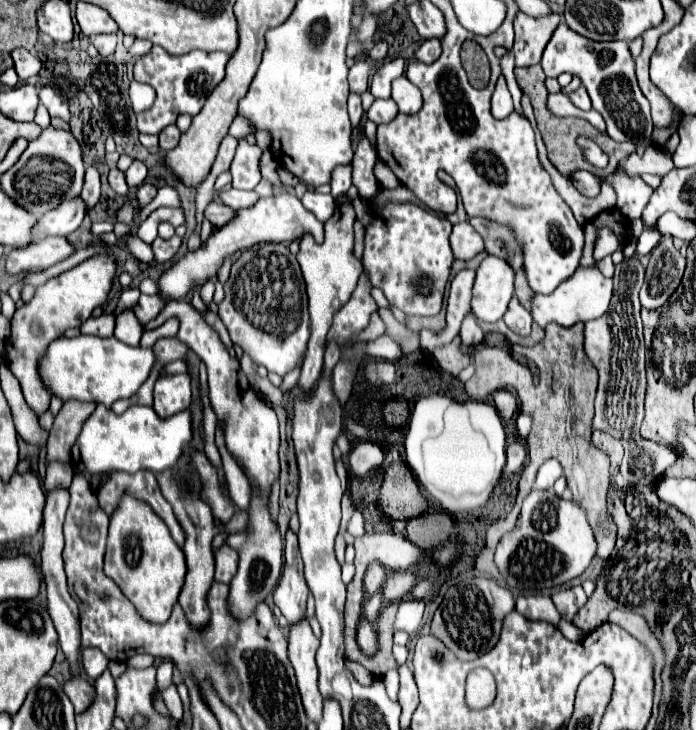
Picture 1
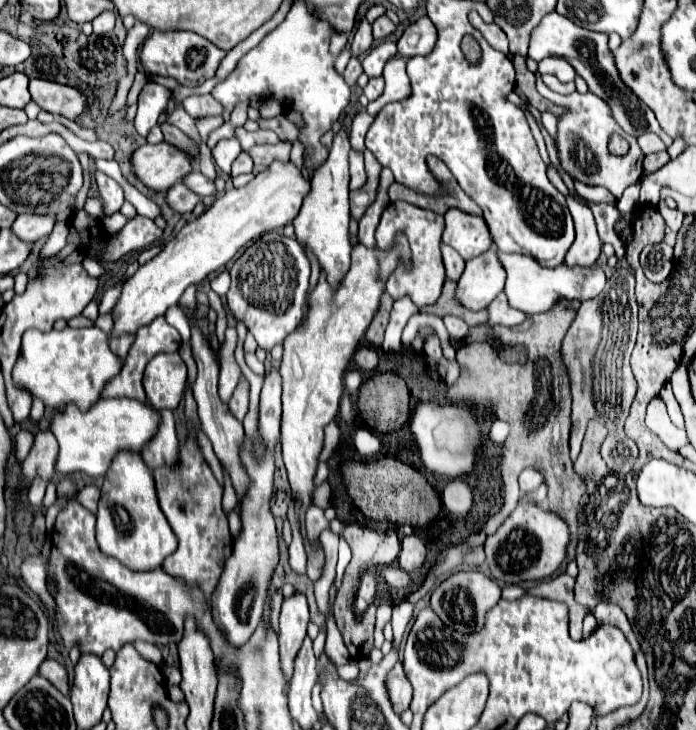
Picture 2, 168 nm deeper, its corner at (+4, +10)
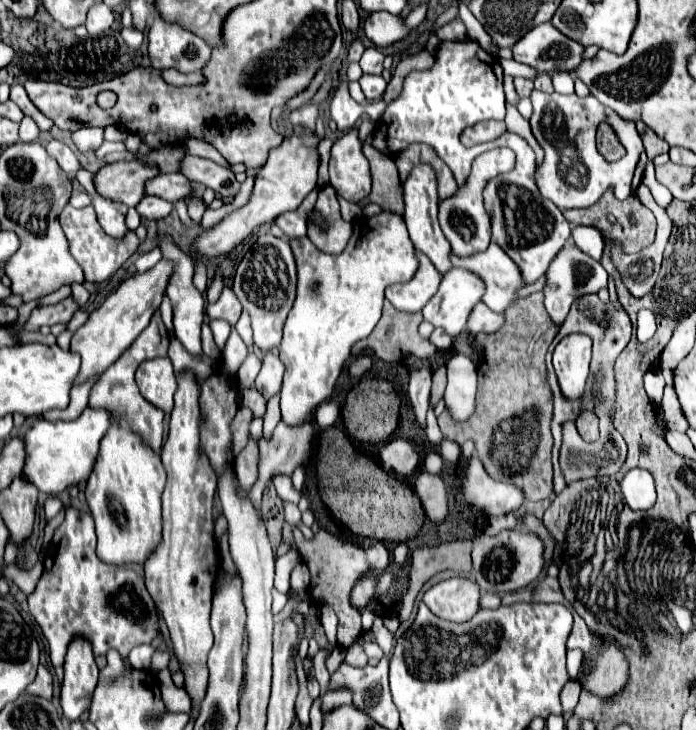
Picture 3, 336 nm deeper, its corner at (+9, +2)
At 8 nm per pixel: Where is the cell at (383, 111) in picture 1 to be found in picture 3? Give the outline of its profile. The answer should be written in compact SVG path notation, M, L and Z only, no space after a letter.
M363 74L361 80L359 80L359 84L361 84L361 90L363 90L363 94L365 94L367 100L383 98L385 86L387 86L381 76L369 76L369 74Z

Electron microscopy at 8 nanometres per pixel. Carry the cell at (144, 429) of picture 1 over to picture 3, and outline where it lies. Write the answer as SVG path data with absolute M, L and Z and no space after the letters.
M85 408L81 416L71 422L47 422L37 418L33 428L25 434L27 462L23 476L49 496L57 496L73 484L87 482L99 454L99 442L111 428L113 418L107 408Z

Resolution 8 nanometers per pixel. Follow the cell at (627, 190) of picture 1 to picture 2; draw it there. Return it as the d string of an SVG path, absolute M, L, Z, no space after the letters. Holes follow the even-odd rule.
M538 78L538 92L548 98L550 102L554 102L556 106L562 106L566 112L564 116L560 116L558 120L558 134L556 134L556 142L558 142L558 160L562 170L576 182L588 184L588 186L602 186L606 190L610 190L616 198L622 196L622 192L636 184L638 178L642 176L642 160L644 160L644 152L640 150L636 138L624 130L620 130L620 126L616 124L616 120L612 118L612 110L608 106L608 102L604 102L602 98L596 98L596 94L586 92L586 94L558 94L552 92L542 78ZM618 132L620 136L624 136L630 142L630 150L624 156L612 156L608 152L608 138L610 134Z

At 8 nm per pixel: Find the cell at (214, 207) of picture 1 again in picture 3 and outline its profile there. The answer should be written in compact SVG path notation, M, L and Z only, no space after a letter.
M145 196L143 202L139 202L137 212L149 220L157 220L157 218L167 218L173 212L173 204L169 200L163 200L159 196Z

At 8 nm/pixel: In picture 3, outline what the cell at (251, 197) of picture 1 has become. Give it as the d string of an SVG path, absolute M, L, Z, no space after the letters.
M179 172L159 174L151 182L147 182L147 194L161 196L169 202L179 202L179 200L187 200L193 194L193 188L191 182L183 178L183 174Z

